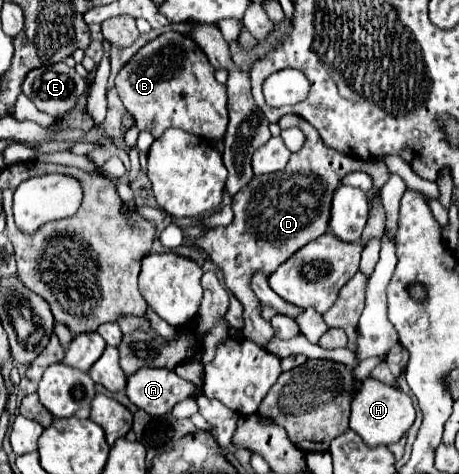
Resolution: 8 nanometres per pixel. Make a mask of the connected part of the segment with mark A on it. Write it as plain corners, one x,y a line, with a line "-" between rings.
138,369
128,377
126,395
150,415
170,413
172,407
188,397
196,397
200,385
186,381
170,369

